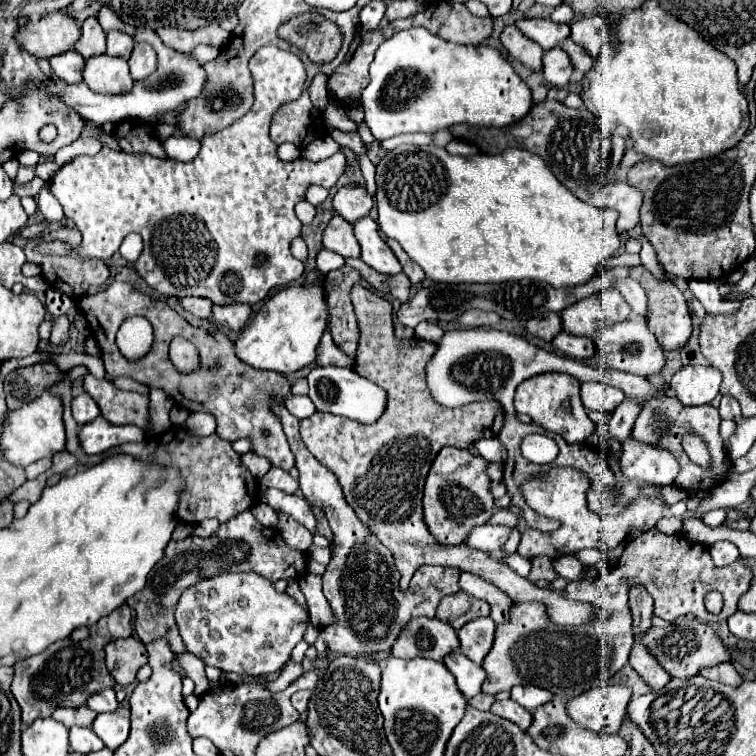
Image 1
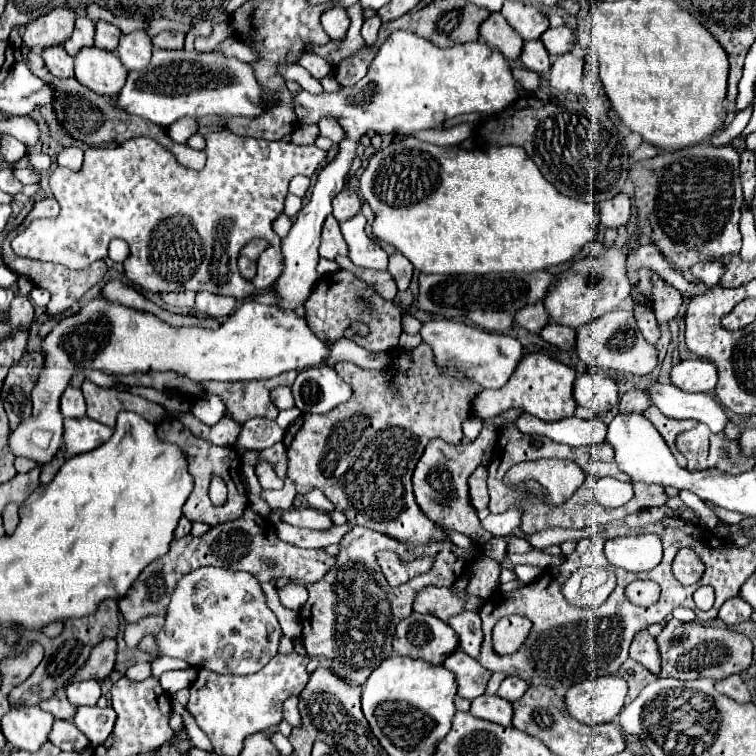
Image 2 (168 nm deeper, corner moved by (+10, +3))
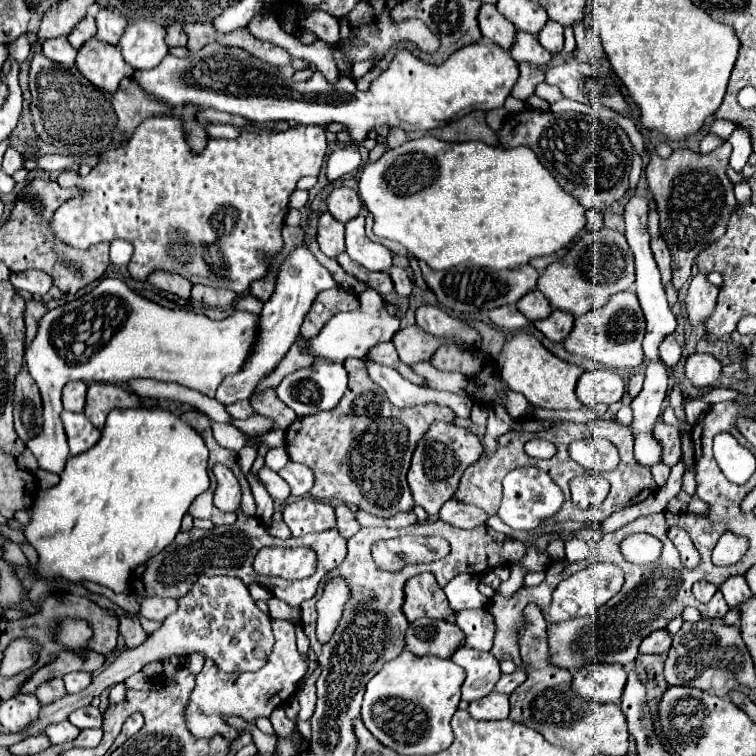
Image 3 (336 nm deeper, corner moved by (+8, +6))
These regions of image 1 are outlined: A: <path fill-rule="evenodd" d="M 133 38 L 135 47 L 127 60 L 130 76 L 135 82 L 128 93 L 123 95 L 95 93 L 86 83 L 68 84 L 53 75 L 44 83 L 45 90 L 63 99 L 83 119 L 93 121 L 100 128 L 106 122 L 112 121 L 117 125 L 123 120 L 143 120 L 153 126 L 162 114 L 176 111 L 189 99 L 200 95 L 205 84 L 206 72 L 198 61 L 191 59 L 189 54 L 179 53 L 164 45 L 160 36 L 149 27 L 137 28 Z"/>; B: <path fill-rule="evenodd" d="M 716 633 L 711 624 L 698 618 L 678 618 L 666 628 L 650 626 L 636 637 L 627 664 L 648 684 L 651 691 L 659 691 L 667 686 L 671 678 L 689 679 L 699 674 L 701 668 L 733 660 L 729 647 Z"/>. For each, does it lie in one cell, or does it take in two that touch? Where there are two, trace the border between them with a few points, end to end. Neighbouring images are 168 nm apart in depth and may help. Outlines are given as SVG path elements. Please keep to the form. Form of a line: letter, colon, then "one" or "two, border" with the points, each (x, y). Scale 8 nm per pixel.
A: two, border (135, 42), (145, 41), (156, 53), (156, 68), (145, 78), (135, 81)
B: two, border (636, 641), (644, 647), (671, 677)

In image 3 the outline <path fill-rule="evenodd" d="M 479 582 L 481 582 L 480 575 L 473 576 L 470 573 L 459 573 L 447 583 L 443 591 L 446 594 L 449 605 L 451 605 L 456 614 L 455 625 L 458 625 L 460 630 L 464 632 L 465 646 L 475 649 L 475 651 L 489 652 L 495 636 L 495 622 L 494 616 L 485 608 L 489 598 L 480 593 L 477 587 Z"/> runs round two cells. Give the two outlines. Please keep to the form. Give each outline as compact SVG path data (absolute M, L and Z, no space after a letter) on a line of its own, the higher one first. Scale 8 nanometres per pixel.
M459 573L447 583L443 591L454 612L487 606L489 598L480 593L477 587L479 582L481 582L480 575L473 576L470 573Z
M486 608L462 610L455 614L455 625L464 632L465 646L489 652L495 636L494 616Z

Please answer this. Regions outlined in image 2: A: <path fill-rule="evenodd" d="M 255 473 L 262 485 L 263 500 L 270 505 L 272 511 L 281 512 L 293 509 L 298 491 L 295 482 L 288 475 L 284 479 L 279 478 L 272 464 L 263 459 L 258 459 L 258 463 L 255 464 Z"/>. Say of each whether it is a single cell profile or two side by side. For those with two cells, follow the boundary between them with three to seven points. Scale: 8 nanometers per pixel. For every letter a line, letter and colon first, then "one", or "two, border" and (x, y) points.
A: two, border (284, 479), (283, 486), (279, 489), (263, 489)

